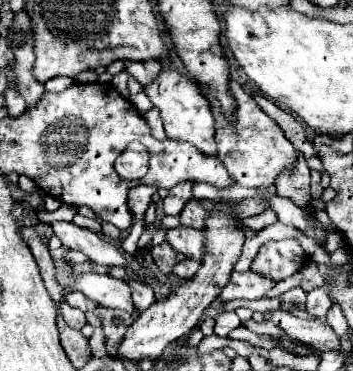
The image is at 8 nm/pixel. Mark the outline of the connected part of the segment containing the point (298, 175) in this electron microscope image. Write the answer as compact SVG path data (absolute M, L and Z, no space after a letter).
M303 157L297 159L293 171L283 171L277 181L277 195L283 195L285 199L291 199L297 207L303 207L307 215L315 215L315 209L311 207L313 197L309 195L309 167Z

